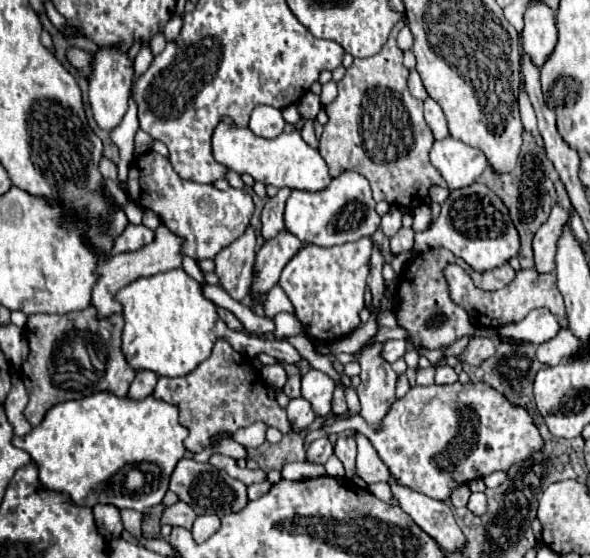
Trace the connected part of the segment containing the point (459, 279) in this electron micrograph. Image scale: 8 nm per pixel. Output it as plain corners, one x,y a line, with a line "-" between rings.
457,263
445,265
443,275
447,279
449,297
453,299
453,303
457,303
459,307
463,307
469,313
469,321
473,323
473,327
479,327
479,329
499,329
503,325
517,323
517,321
525,319
527,313
537,307
547,307
557,317
565,315
563,299
561,299
561,295
555,295
557,277
553,273
537,275
537,271
533,271
533,269
521,269
515,273
515,279
499,291
477,289
473,279
467,275
467,271
463,267
459,267

